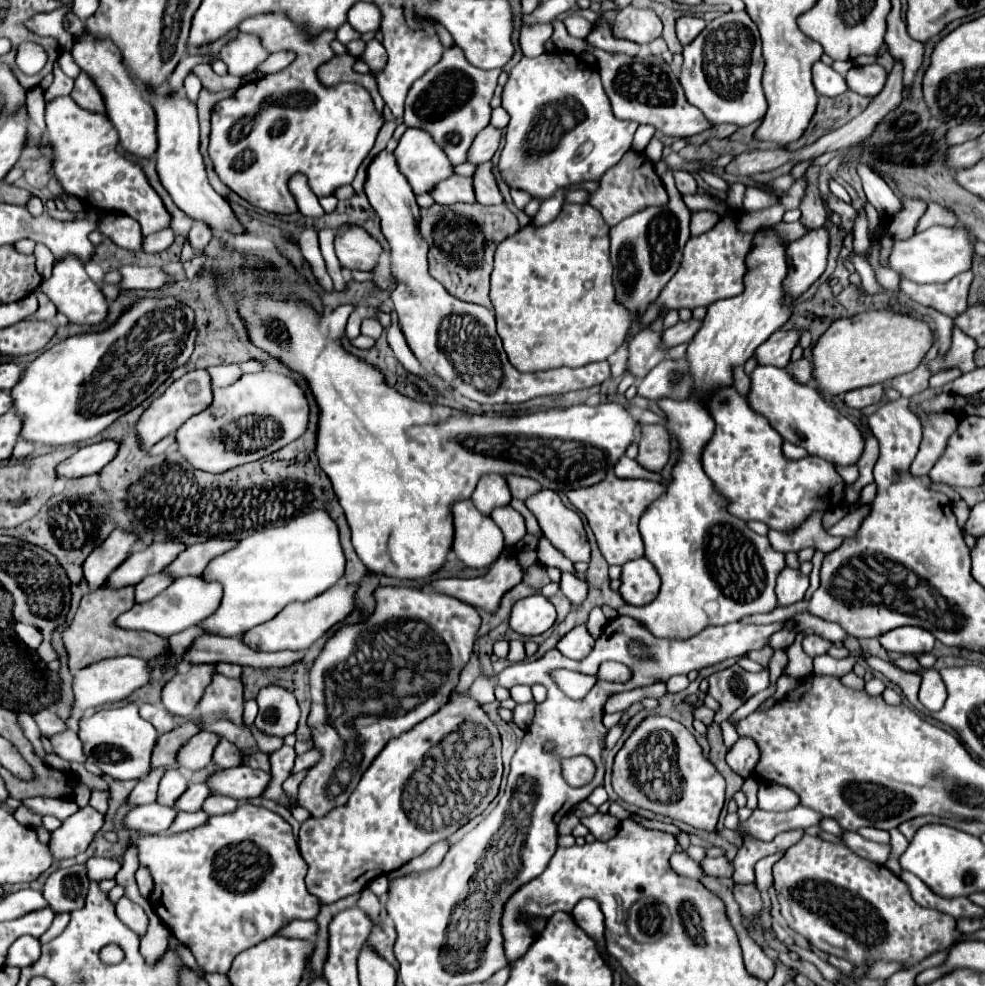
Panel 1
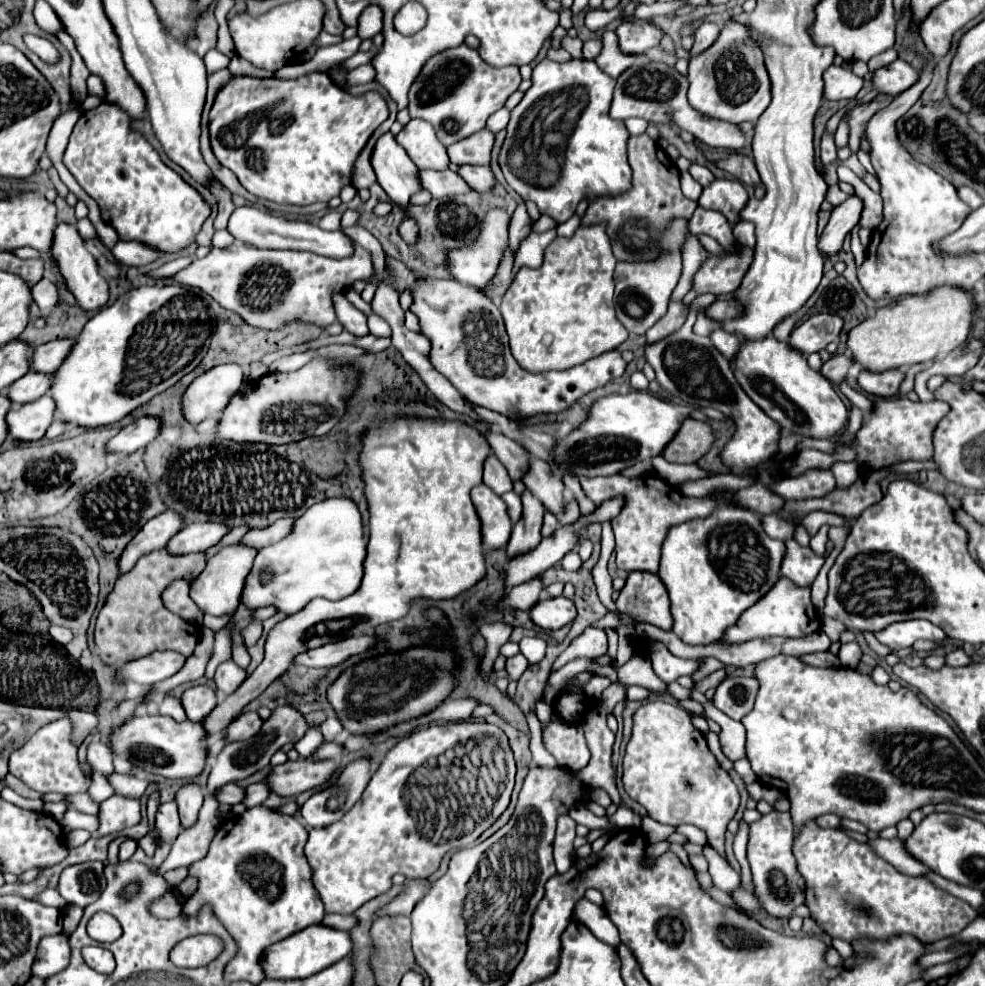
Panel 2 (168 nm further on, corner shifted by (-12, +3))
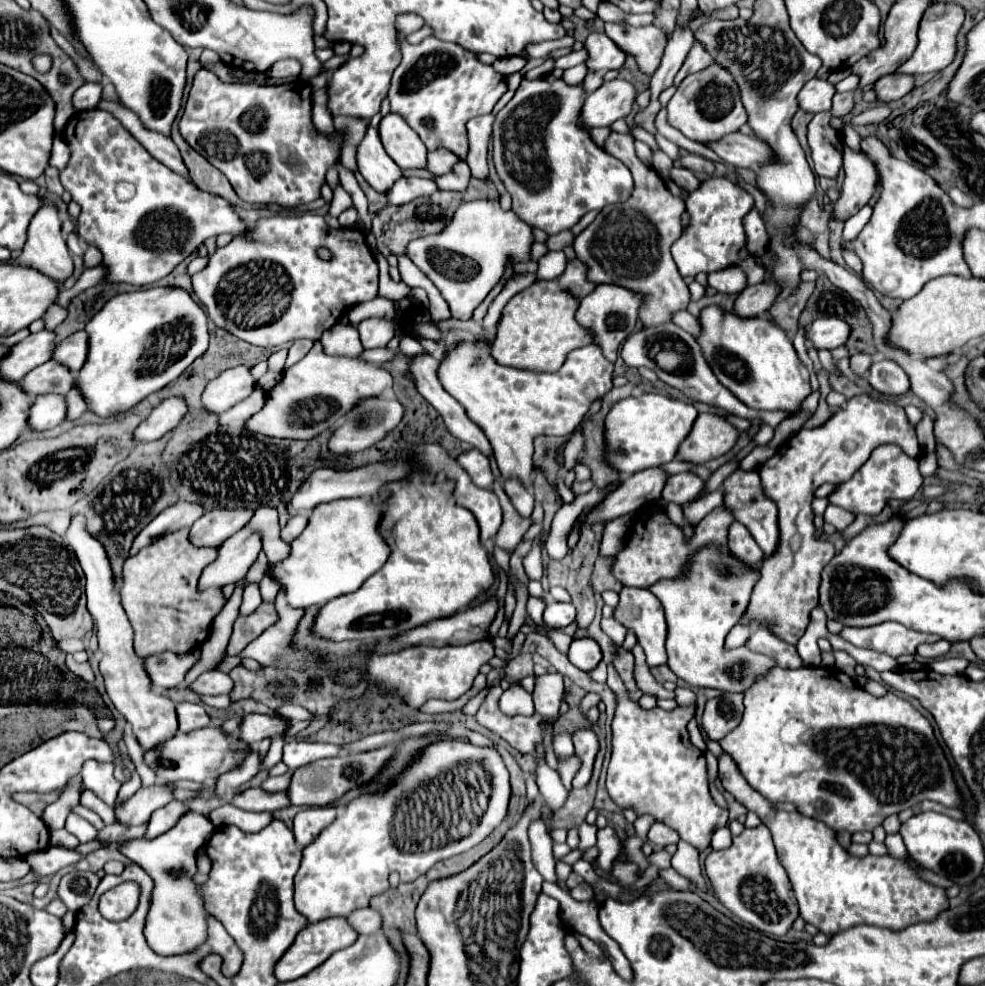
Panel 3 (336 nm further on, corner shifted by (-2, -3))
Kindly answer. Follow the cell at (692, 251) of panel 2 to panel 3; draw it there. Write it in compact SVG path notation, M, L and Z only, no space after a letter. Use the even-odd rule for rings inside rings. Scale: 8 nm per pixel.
M712 176L700 184L698 190L690 192L686 200L686 210L692 218L690 226L672 244L672 256L682 276L696 276L698 272L724 270L738 264L742 258L750 257L746 248L746 236L742 228L742 218L750 212L754 198L742 190L736 182L720 176Z

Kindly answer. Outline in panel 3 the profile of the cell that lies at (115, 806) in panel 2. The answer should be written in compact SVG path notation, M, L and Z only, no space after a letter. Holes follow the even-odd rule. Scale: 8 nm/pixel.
M166 786L140 788L134 796L114 806L116 818L126 826L140 826L150 820L150 814L172 800L172 790Z

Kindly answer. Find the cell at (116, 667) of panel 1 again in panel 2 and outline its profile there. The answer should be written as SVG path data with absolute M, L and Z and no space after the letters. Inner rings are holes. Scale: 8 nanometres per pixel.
M152 652L144 658L138 658L130 664L126 664L124 668L118 670L118 680L126 682L126 680L134 680L138 684L146 684L152 686L160 680L166 680L170 676L174 676L186 662L186 656L182 656L180 652Z

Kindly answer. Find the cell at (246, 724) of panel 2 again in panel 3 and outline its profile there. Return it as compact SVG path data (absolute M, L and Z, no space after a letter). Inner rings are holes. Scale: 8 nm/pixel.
M246 714L240 720L240 734L238 734L238 738L242 742L246 742L246 744L256 744L262 738L286 732L286 728L288 726L280 718L264 716L264 714Z

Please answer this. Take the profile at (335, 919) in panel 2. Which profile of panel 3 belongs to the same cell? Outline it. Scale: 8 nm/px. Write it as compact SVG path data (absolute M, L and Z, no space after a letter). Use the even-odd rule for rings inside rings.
M372 908L356 910L348 916L348 924L362 936L362 934L376 934L380 930L380 914Z

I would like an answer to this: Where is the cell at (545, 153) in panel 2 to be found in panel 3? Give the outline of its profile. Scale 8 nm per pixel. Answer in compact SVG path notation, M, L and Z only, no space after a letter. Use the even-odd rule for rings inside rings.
M552 74L536 80L522 78L514 98L496 114L492 156L498 176L512 196L512 210L524 222L548 234L570 230L586 212L600 212L604 206L624 202L632 194L632 174L628 174L628 168L618 158L612 158L612 154L602 150L592 140L588 128L578 126L584 98L588 98L588 94L584 94L582 84L570 86Z

